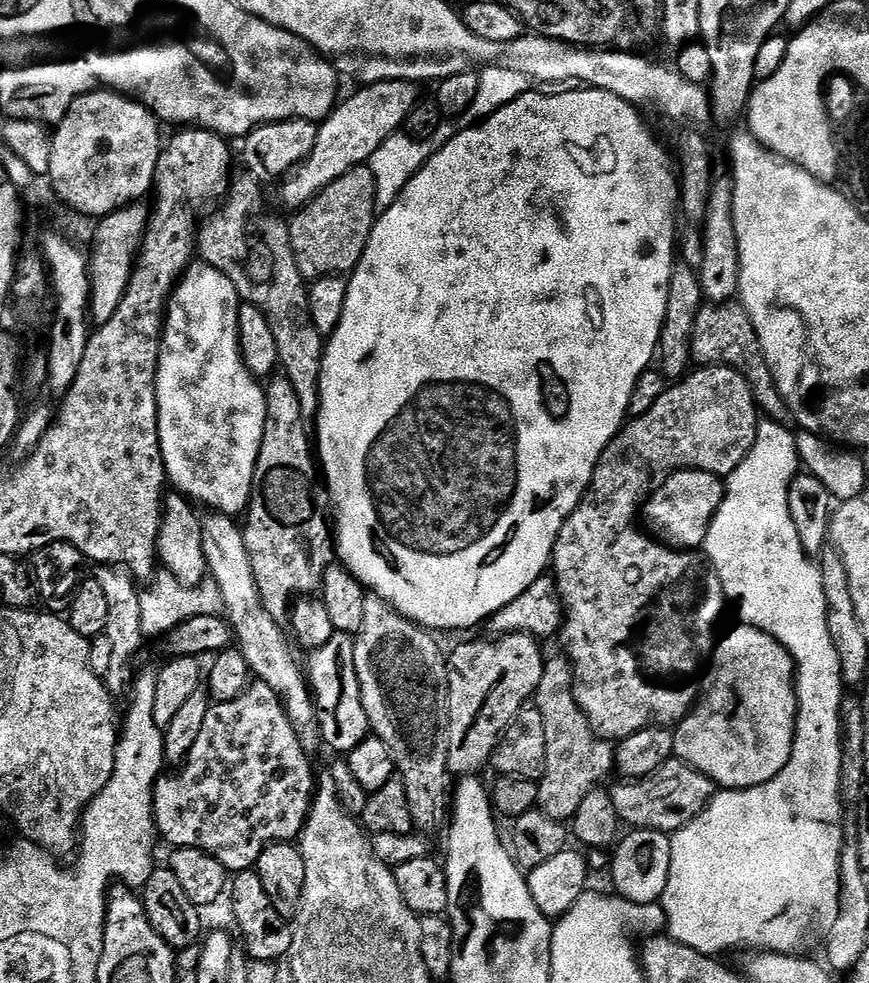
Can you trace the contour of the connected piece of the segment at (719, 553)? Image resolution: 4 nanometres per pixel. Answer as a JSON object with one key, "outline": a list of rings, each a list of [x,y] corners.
{"outline":[[[761,419],[756,425],[756,437],[754,446],[750,446],[750,454],[742,458],[742,462],[726,477],[724,495],[720,498],[720,504],[716,513],[712,515],[712,521],[708,527],[708,533],[702,545],[703,555],[707,563],[716,571],[718,586],[724,591],[725,601],[736,607],[736,616],[741,625],[756,628],[759,632],[777,640],[788,652],[794,669],[794,687],[796,690],[796,737],[791,746],[791,754],[786,766],[770,782],[753,788],[738,788],[735,790],[720,790],[708,803],[708,808],[694,822],[690,822],[682,830],[671,833],[670,839],[670,878],[666,882],[666,890],[662,897],[664,904],[664,916],[668,919],[667,935],[690,947],[702,955],[715,957],[718,952],[728,952],[731,948],[752,948],[748,950],[763,950],[765,952],[783,952],[796,954],[801,951],[804,944],[804,936],[808,940],[821,939],[822,934],[828,931],[832,920],[838,918],[839,894],[840,894],[840,859],[844,840],[845,803],[840,797],[841,778],[841,703],[846,685],[841,680],[838,651],[832,642],[827,622],[826,595],[823,594],[822,574],[819,567],[796,568],[796,564],[802,564],[808,560],[803,548],[800,546],[799,536],[791,522],[790,508],[787,506],[788,486],[801,471],[802,465],[799,454],[796,452],[796,437],[791,427],[778,424],[774,420]]]}

